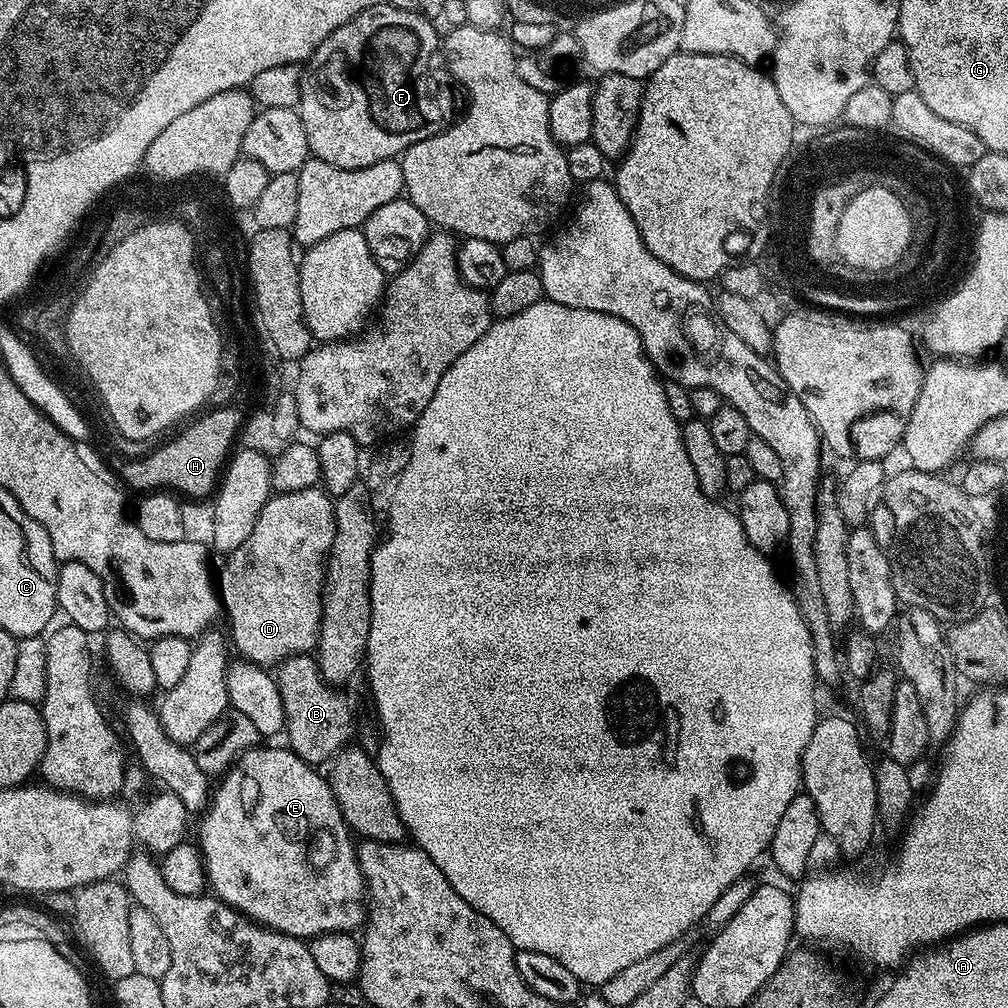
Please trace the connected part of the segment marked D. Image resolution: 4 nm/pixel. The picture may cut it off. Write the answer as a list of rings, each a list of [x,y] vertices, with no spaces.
[[[323,487],[269,495],[254,530],[238,550],[227,553],[224,569],[218,572],[218,595],[223,615],[232,627],[230,640],[243,659],[261,666],[279,666],[291,656],[311,653],[320,637],[324,565],[336,533],[336,505]]]

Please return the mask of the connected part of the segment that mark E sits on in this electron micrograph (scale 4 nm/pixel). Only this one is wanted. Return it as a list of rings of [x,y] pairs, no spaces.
[[[257,746],[248,749],[241,754],[239,760],[232,765],[222,776],[219,777],[214,791],[206,805],[206,811],[199,817],[200,820],[200,840],[198,847],[200,854],[204,858],[204,873],[208,876],[207,887],[211,895],[216,899],[235,908],[241,916],[246,916],[257,924],[263,924],[265,928],[272,928],[275,932],[281,932],[287,936],[299,936],[301,938],[311,938],[321,936],[327,932],[350,932],[355,933],[363,925],[366,919],[366,889],[362,870],[358,866],[356,857],[356,844],[353,833],[348,824],[342,818],[338,810],[338,802],[330,790],[327,779],[320,776],[313,765],[307,764],[298,754],[294,754],[287,746],[281,748],[264,748]]]

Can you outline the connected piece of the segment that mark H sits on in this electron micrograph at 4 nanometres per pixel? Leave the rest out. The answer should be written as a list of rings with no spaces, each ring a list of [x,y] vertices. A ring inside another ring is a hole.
[[[225,408],[222,413],[212,415],[209,423],[197,425],[197,429],[188,435],[181,430],[177,431],[173,440],[166,441],[149,456],[144,456],[141,460],[126,461],[118,468],[119,479],[129,489],[137,488],[140,494],[167,490],[184,498],[211,497],[217,491],[222,473],[230,459],[232,443],[236,444],[240,435],[241,428],[237,425],[236,412]]]

